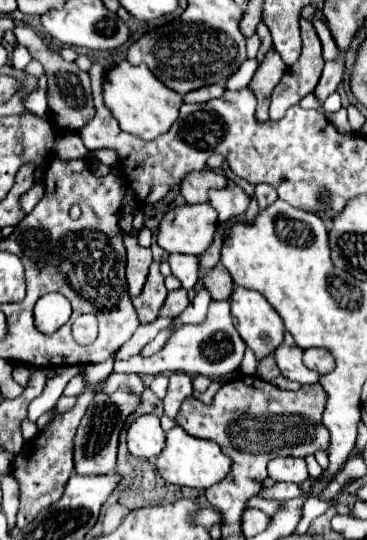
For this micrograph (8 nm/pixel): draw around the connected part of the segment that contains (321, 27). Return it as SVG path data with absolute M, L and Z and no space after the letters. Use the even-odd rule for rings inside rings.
M316 21L316 23L314 23L314 27L316 27L316 33L318 33L320 41L322 41L324 61L334 61L336 57L340 57L340 49L336 47L336 41L332 39L330 29L328 29L324 23L320 23L320 21Z

